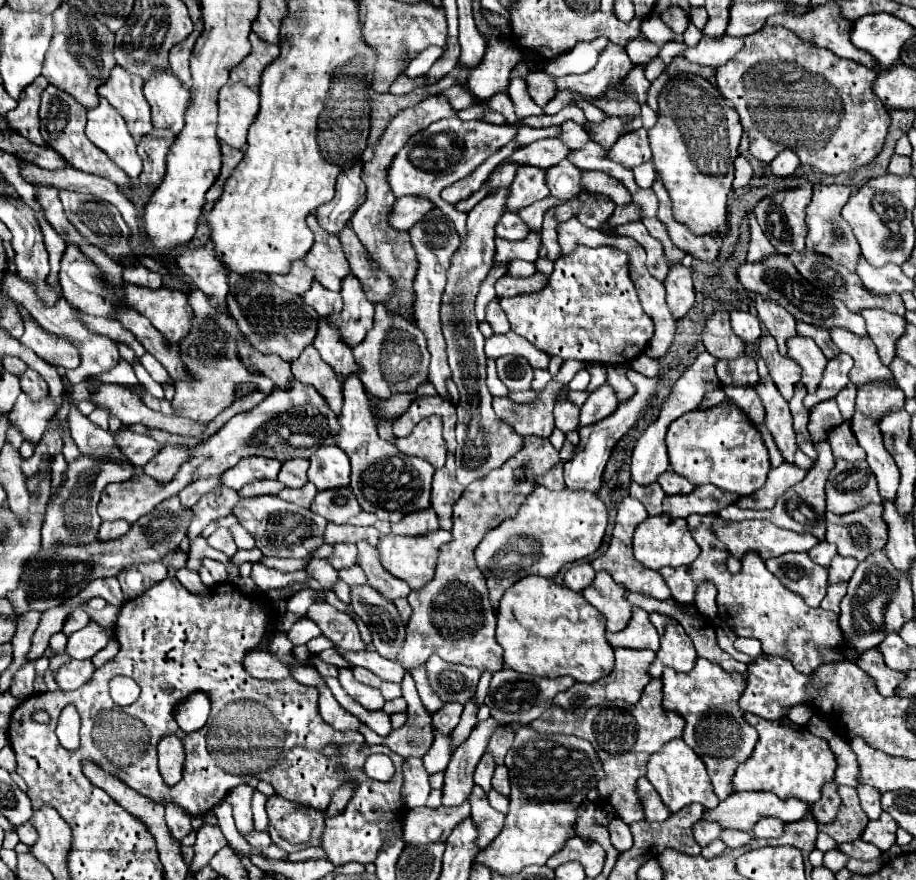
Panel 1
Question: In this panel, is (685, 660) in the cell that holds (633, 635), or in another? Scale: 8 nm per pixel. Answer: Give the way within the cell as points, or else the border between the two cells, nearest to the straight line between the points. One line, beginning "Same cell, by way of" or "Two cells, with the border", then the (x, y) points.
Two cells, with the border (649, 614), (651, 623), (653, 623), (655, 629), (657, 629), (660, 637), (660, 648), (658, 648), (658, 651), (656, 652)

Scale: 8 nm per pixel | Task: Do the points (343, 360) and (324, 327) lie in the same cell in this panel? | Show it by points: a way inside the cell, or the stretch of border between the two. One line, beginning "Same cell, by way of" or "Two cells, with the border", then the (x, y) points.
Same cell, by way of (346, 353), (338, 349)

